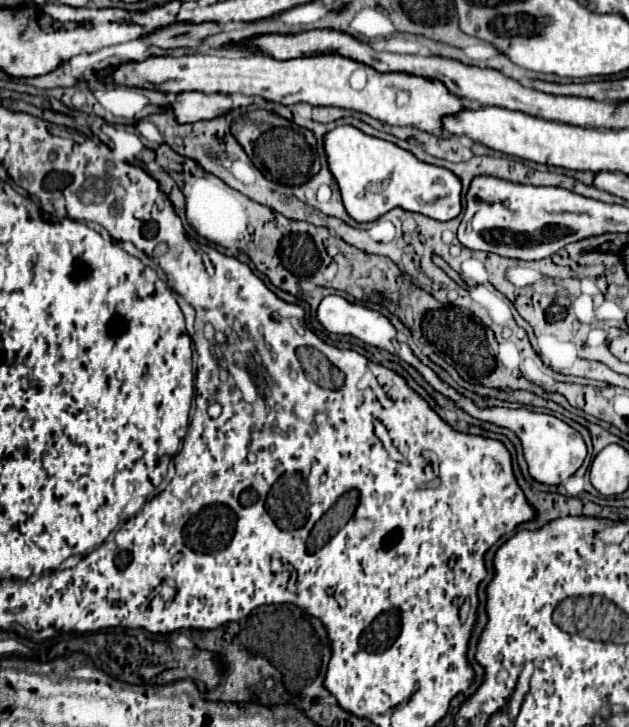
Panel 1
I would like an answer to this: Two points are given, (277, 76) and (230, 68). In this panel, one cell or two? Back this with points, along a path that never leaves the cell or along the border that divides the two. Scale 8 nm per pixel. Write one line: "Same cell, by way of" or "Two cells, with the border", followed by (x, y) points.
Same cell, by way of (254, 73)

